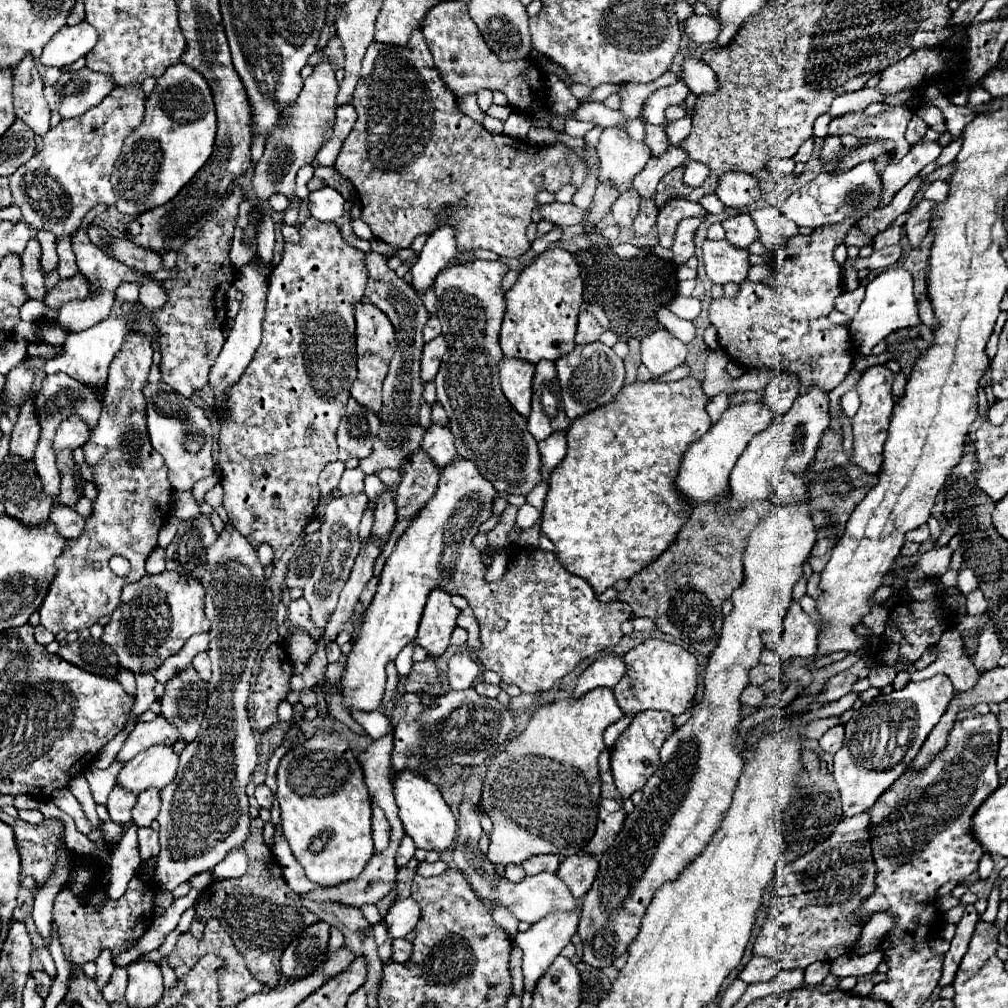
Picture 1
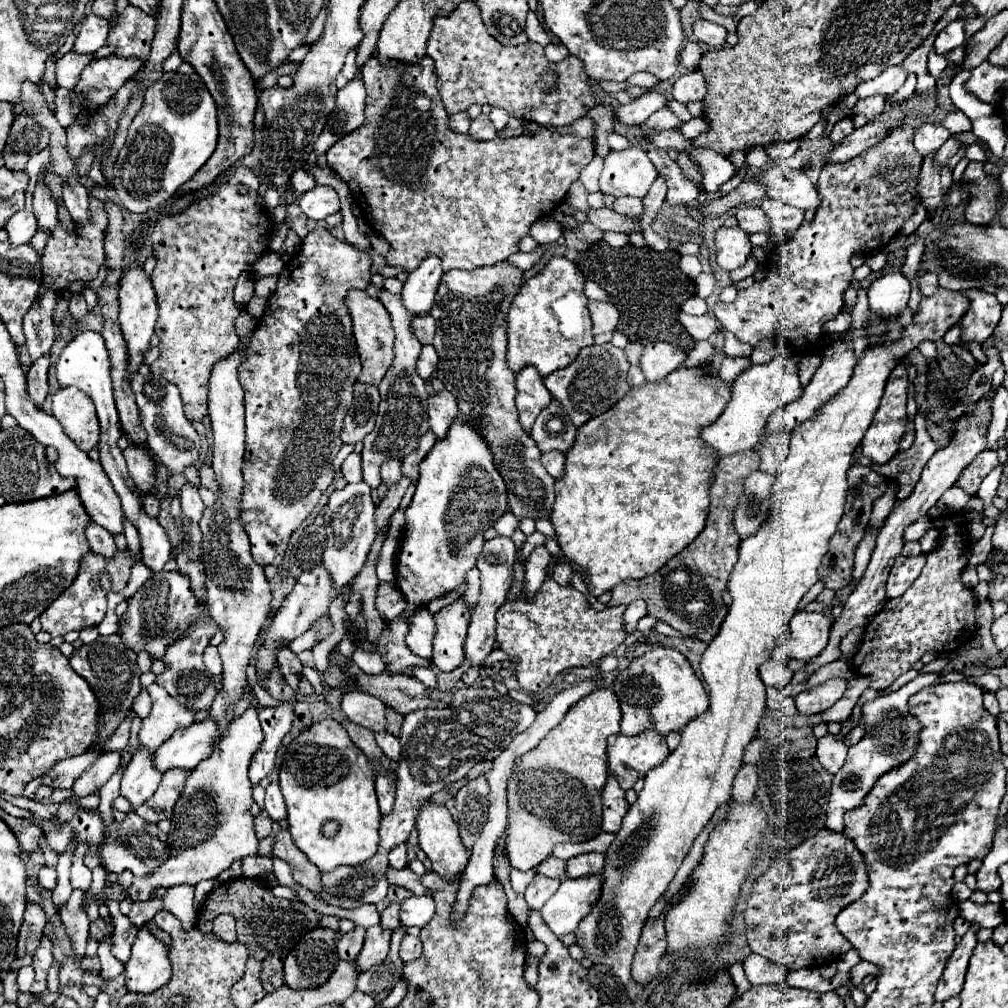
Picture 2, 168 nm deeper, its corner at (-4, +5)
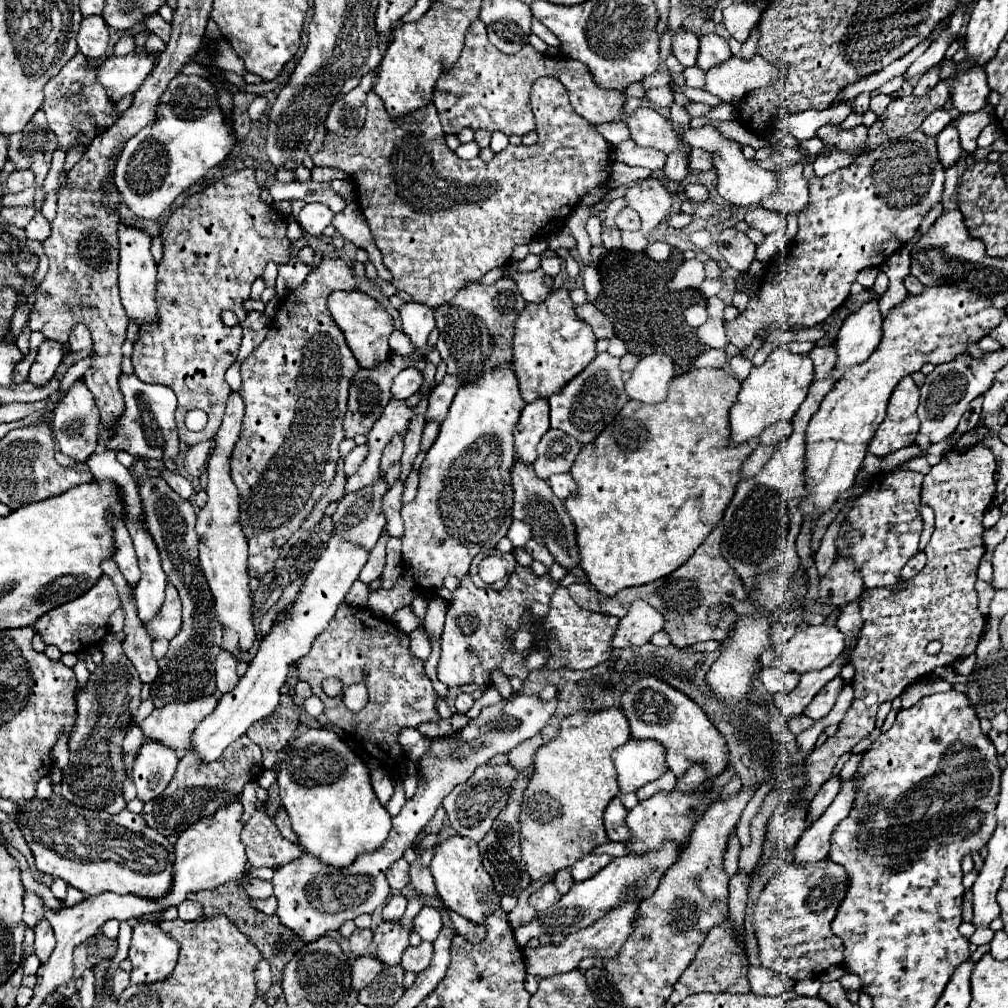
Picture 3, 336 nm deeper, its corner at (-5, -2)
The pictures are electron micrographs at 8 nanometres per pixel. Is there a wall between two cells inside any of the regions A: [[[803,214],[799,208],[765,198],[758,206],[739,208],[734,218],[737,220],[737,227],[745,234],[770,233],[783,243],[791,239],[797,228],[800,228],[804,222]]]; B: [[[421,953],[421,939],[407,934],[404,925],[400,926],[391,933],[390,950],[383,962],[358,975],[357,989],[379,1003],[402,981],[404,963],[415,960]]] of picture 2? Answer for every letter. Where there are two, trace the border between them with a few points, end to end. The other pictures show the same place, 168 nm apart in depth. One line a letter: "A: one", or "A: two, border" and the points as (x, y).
A: two, border (759, 205), (760, 210), (768, 219), (770, 232)
B: two, border (406, 933), (400, 939), (398, 949), (399, 958), (403, 963)

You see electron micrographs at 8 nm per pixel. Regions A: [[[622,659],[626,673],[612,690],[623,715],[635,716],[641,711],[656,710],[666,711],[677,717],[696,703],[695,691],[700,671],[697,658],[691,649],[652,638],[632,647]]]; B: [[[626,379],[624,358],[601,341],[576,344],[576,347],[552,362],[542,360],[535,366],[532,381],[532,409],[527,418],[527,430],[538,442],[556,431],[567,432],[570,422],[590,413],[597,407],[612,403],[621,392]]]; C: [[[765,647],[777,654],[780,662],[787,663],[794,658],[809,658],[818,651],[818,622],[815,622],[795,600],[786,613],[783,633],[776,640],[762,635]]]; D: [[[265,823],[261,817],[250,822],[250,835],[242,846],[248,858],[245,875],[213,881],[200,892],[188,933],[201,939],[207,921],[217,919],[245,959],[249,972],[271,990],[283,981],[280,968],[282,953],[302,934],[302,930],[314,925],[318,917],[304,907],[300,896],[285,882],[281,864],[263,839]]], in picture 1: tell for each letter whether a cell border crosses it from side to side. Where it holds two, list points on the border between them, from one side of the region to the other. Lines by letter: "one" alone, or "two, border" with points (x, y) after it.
A: one
B: two, border (555, 362), (555, 374), (560, 386), (560, 397), (565, 415), (570, 421)
C: one
D: one

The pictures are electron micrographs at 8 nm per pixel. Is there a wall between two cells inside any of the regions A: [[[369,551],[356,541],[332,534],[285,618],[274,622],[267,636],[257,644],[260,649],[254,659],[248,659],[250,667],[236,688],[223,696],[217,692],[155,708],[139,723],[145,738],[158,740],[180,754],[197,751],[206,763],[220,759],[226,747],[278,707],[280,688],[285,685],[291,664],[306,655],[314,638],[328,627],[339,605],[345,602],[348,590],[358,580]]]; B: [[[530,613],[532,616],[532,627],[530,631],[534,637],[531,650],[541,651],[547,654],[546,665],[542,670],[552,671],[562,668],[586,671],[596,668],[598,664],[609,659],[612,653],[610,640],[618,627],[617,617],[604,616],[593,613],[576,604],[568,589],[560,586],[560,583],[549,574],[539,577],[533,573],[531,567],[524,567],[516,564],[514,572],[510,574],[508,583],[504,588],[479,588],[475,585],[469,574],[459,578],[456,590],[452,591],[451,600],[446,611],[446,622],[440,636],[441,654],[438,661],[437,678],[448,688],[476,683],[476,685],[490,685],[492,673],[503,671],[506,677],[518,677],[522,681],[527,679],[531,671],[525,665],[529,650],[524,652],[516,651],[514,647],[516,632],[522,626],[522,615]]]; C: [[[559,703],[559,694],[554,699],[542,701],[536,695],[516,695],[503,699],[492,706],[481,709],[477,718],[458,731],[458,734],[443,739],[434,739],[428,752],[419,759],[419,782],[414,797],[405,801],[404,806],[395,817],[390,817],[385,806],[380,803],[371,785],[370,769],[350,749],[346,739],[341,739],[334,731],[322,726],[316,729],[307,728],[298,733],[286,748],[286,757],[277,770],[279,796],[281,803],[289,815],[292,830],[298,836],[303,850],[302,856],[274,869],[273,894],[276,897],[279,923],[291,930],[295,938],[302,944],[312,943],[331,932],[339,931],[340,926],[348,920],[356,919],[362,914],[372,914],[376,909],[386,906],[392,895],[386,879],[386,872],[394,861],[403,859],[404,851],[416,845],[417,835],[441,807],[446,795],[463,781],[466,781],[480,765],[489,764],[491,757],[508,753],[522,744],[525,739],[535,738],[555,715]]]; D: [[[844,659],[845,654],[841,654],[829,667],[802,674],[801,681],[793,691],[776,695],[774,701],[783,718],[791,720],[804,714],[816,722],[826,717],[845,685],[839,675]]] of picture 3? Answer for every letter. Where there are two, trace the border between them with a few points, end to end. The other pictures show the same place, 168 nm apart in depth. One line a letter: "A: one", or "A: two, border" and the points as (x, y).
A: two, border (221, 696), (215, 707), (192, 734), (191, 749)
B: two, border (559, 586), (550, 597), (549, 608), (543, 619), (542, 626), (547, 638), (540, 650)
C: two, border (393, 817), (381, 844), (360, 854), (348, 866), (332, 866), (303, 851)
D: two, border (838, 675), (836, 674), (811, 699), (804, 707), (803, 713)

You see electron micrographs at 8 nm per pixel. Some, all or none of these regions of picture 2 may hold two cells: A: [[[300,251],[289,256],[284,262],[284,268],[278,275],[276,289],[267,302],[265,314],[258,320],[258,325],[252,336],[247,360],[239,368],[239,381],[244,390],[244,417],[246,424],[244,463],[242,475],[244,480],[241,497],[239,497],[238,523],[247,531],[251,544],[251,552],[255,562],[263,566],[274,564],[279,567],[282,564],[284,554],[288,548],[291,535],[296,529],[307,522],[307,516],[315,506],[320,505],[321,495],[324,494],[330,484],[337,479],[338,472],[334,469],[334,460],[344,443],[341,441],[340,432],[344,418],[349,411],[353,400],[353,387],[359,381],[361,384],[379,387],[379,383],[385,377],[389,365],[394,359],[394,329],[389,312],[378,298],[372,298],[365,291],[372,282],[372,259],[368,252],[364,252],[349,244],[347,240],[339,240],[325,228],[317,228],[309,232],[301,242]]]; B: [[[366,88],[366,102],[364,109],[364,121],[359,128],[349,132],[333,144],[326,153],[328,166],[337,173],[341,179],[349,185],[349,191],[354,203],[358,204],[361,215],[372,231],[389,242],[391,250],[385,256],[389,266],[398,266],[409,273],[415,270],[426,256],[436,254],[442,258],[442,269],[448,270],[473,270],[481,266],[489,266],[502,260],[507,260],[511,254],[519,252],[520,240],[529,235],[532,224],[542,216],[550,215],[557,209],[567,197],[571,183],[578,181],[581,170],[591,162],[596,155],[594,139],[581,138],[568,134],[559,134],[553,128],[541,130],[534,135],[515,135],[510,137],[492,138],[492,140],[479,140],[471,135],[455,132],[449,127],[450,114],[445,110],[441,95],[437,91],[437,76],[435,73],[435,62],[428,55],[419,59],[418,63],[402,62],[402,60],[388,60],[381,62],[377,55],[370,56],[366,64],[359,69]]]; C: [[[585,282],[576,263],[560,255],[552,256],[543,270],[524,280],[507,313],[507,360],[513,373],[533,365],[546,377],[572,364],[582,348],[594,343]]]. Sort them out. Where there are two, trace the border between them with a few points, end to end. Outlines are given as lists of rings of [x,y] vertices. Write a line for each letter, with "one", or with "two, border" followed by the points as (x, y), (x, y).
A: two, border (364, 291), (353, 288), (344, 298), (361, 362), (358, 380)
B: one
C: one

